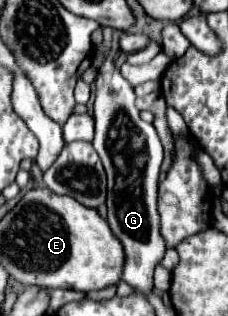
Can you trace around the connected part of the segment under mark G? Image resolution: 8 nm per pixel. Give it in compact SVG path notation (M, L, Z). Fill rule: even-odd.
M107 59L97 71L93 109L93 147L107 171L107 221L117 239L123 243L127 255L123 281L137 293L149 297L153 291L153 269L165 253L165 241L159 235L157 215L157 179L163 161L163 145L157 129L151 123L141 121L139 109L135 107L133 87L111 59Z

